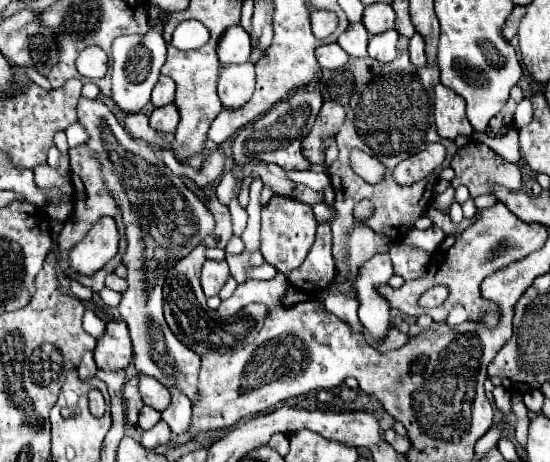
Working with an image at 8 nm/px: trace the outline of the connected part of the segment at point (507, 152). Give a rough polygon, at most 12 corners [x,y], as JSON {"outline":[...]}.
{"outline":[[475,131],[471,139],[486,144],[506,162],[520,162],[518,132],[504,136]]}

